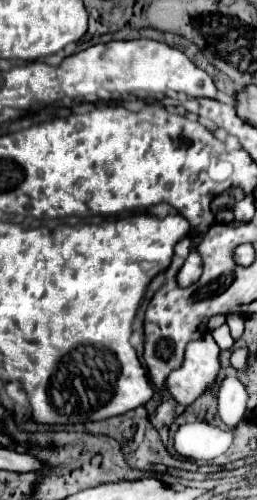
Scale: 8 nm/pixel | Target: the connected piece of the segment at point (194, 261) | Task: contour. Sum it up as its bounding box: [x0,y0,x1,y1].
[177,252,201,286]

